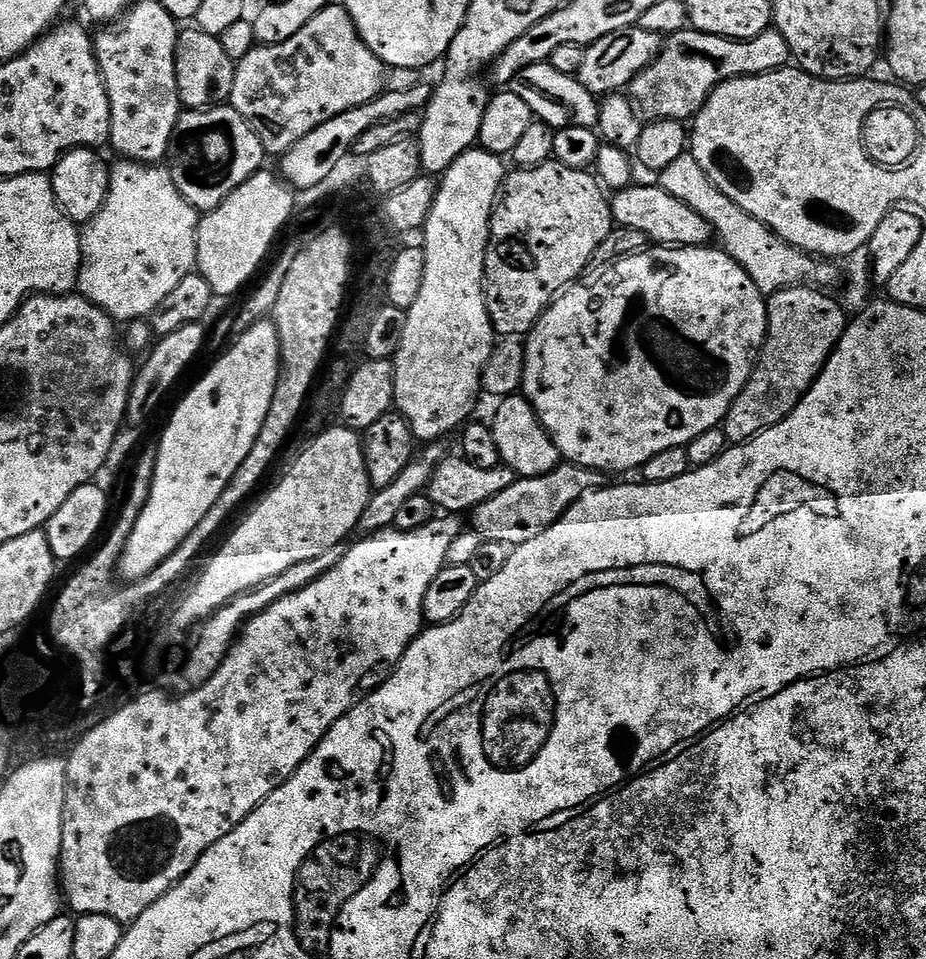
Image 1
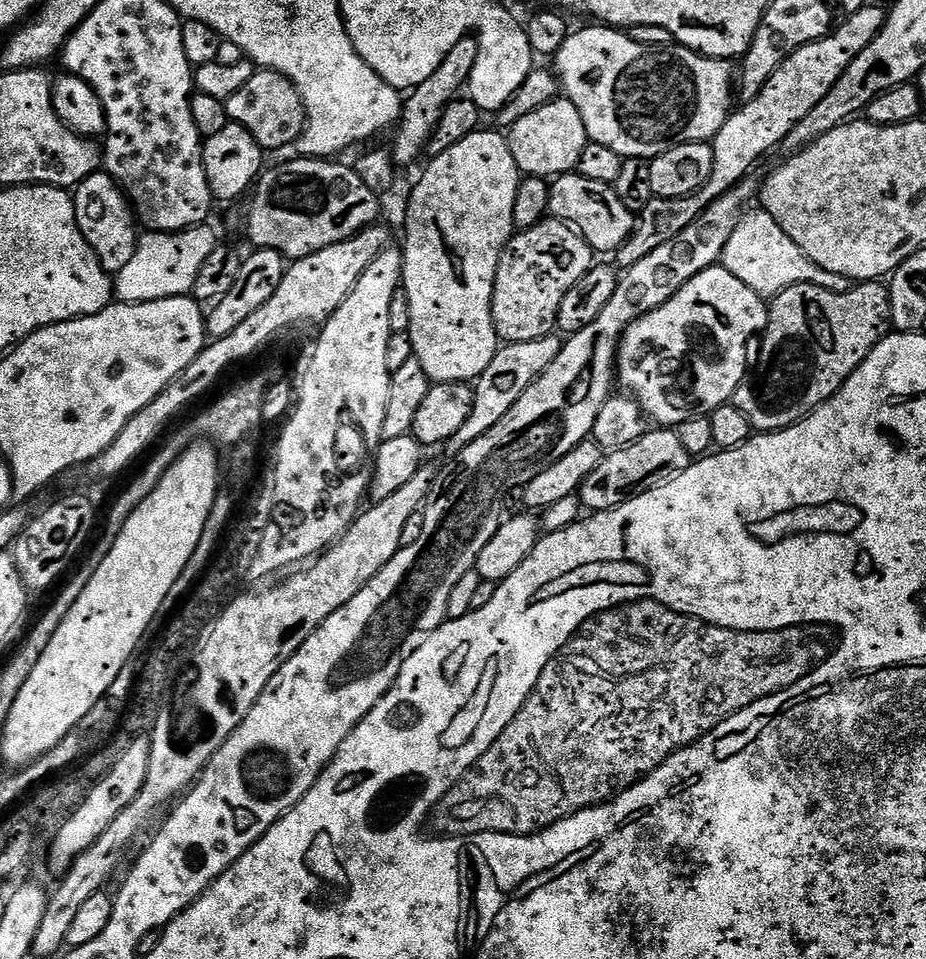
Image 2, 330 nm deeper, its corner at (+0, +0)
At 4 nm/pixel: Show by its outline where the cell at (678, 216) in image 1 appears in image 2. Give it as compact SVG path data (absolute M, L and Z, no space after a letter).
M565 174L551 181L548 211L555 219L571 224L596 254L615 253L632 233L634 213L622 206L622 198L618 198L615 187L579 174Z

